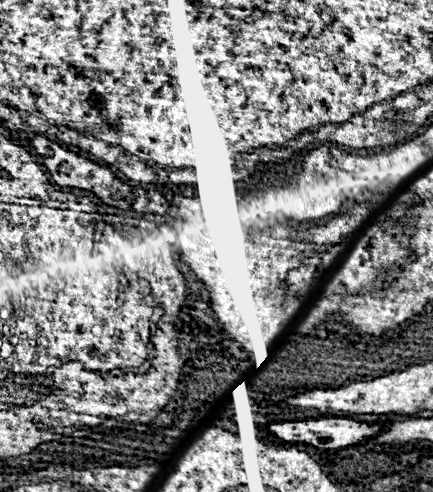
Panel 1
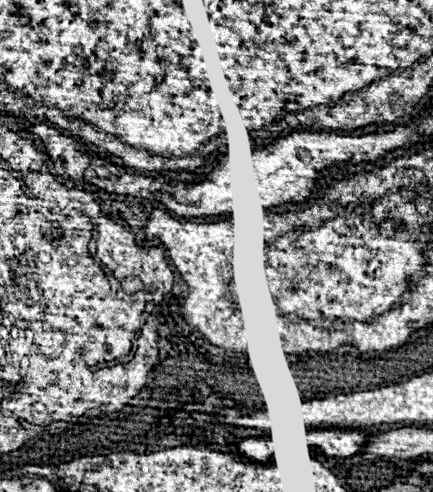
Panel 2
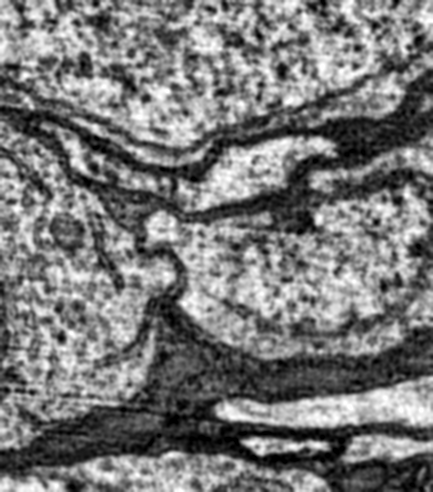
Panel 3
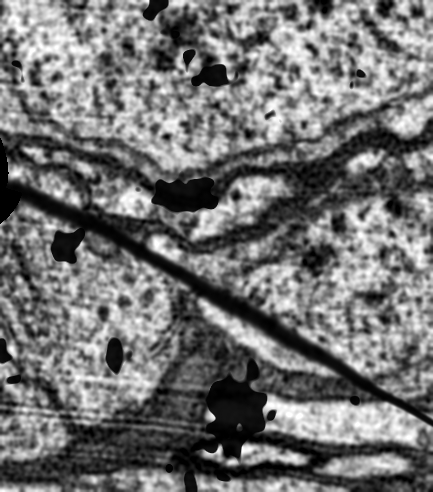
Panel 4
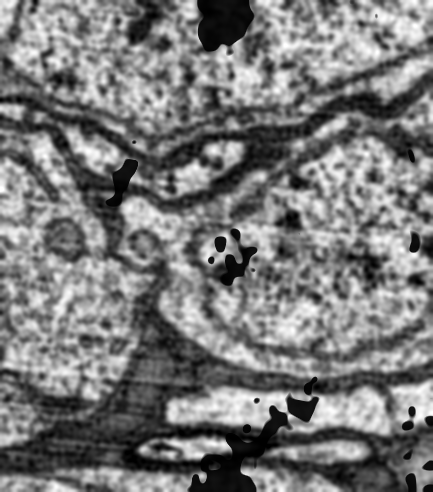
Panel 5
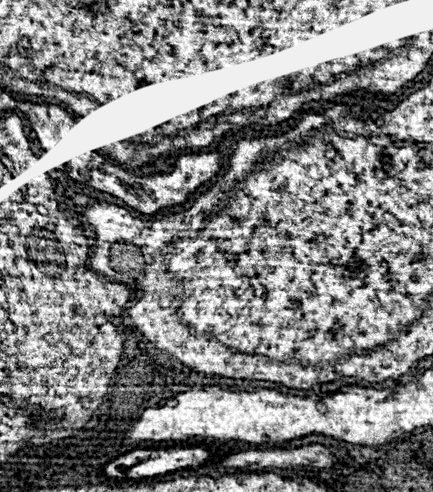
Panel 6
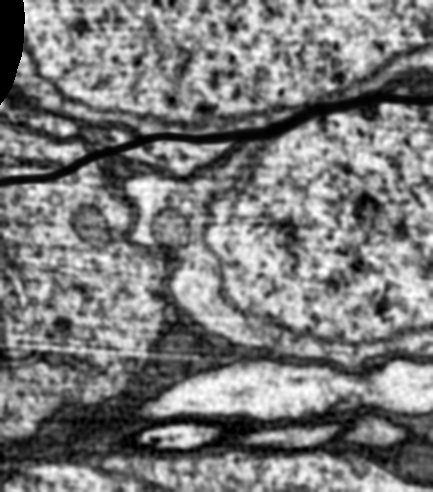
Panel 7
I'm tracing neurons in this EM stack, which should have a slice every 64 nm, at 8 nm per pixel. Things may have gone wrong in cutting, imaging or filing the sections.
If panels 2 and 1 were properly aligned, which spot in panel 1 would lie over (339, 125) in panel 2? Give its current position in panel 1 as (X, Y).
(345, 141)

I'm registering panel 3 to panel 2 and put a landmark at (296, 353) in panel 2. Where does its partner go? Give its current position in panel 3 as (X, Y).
(281, 356)

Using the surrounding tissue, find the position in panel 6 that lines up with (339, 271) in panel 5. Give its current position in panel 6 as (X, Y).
(319, 273)

